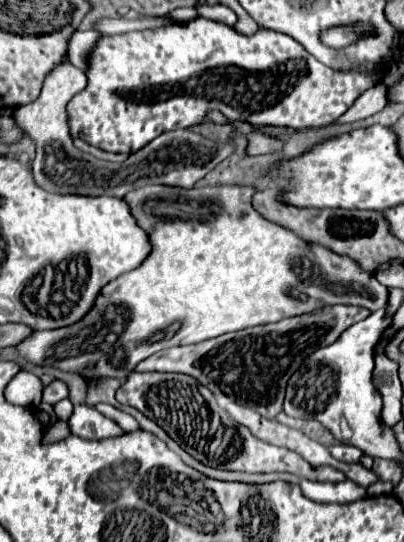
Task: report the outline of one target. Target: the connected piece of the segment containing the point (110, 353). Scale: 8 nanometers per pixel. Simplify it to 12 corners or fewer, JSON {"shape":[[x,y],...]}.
{"shape":[[128,192],[150,256],[18,346],[128,376],[164,348],[388,288],[252,208]]}

